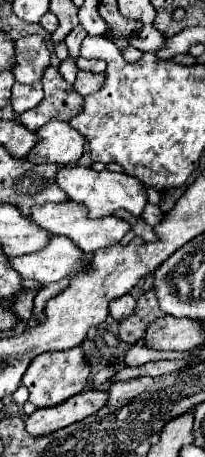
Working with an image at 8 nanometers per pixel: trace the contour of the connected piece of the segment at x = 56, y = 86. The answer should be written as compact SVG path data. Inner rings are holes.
M48 66L44 70L42 84L44 84L42 102L34 110L28 110L16 118L22 126L26 126L28 130L38 130L52 118L70 122L70 118L82 112L84 98L70 84L66 84L58 68Z

